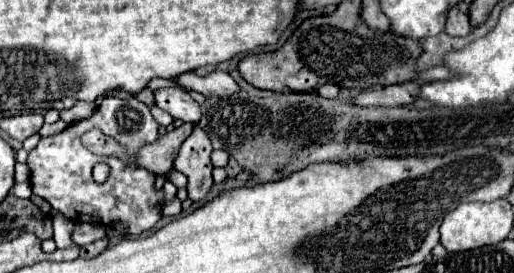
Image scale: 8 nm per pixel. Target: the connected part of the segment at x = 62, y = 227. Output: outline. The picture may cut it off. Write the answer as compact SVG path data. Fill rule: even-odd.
M52 211L52 215L54 215L54 217L52 217L52 221L54 221L54 241L56 241L58 249L64 249L64 247L74 245L72 239L70 239L74 223L72 223L70 219L62 217L62 215L56 213L56 211Z

